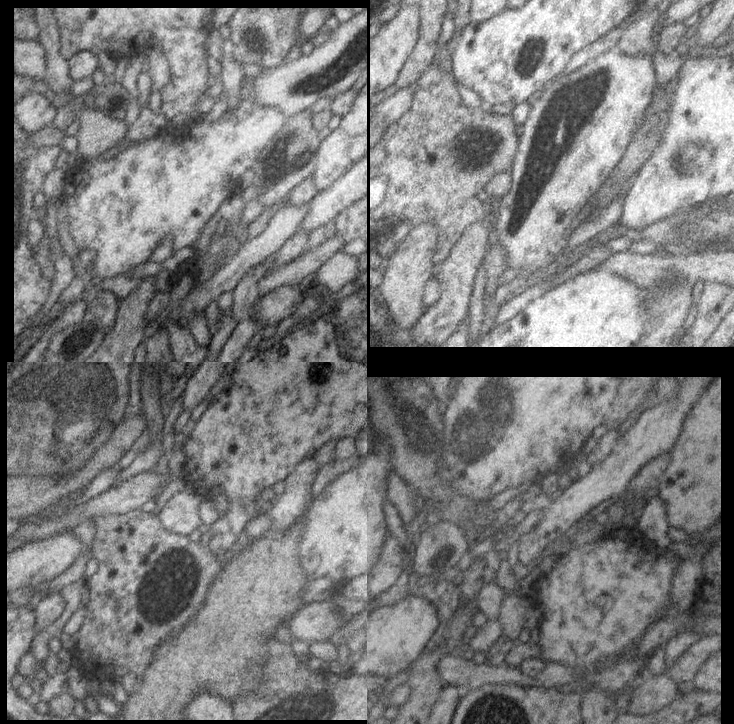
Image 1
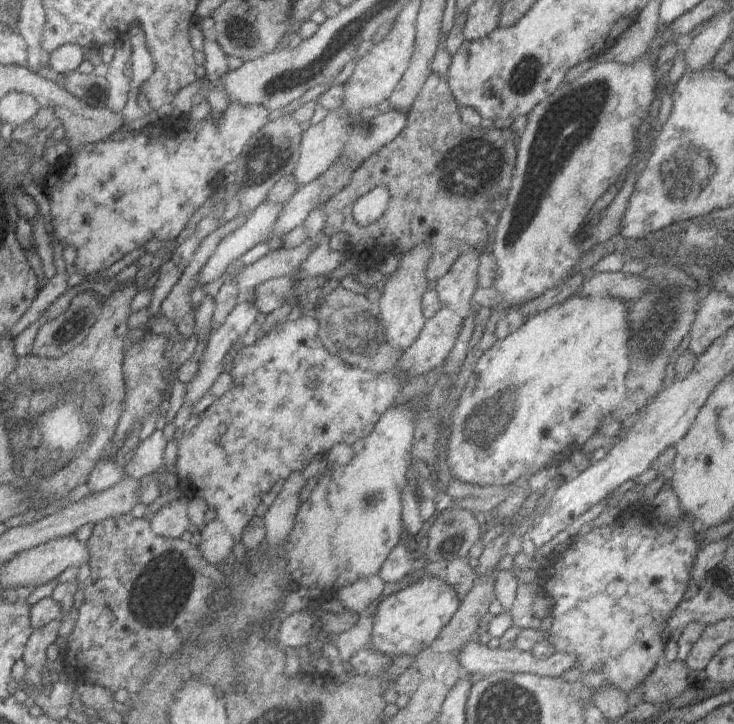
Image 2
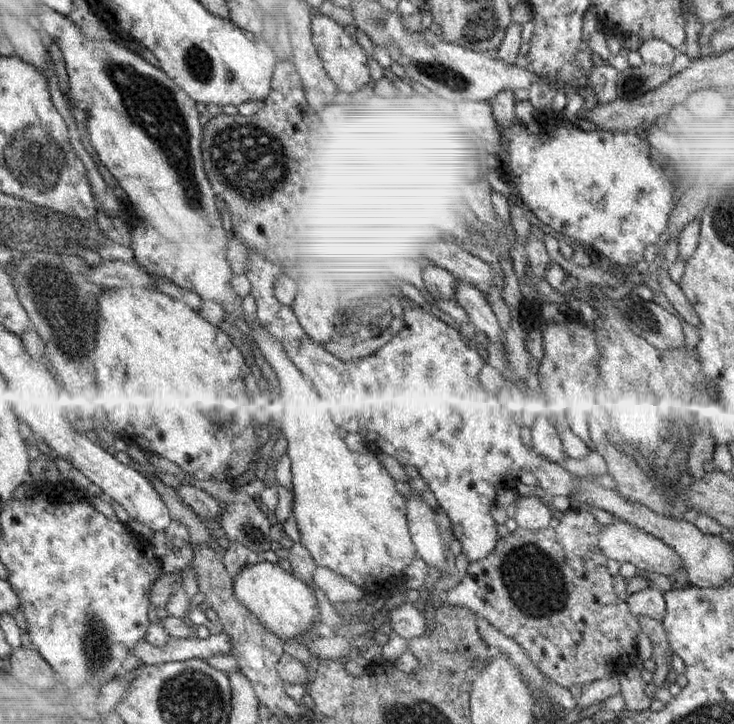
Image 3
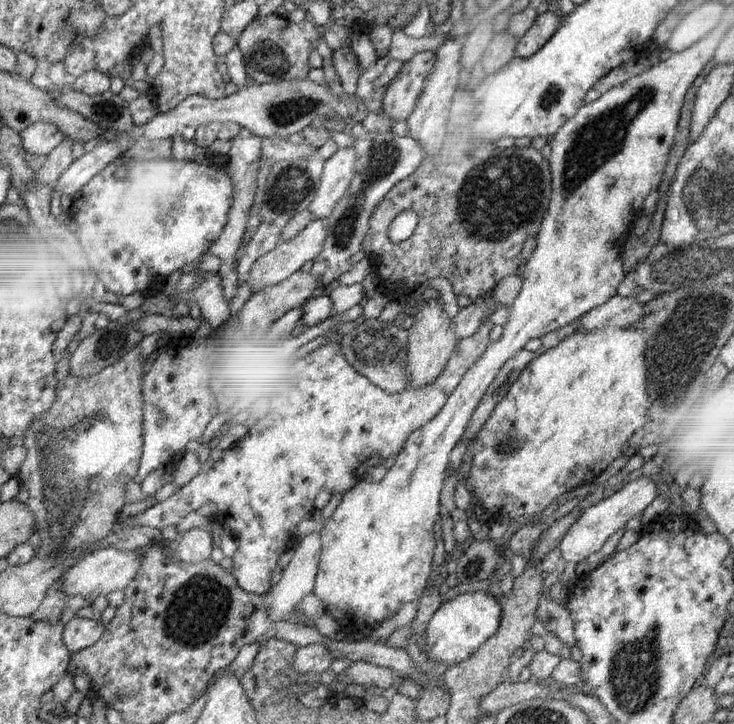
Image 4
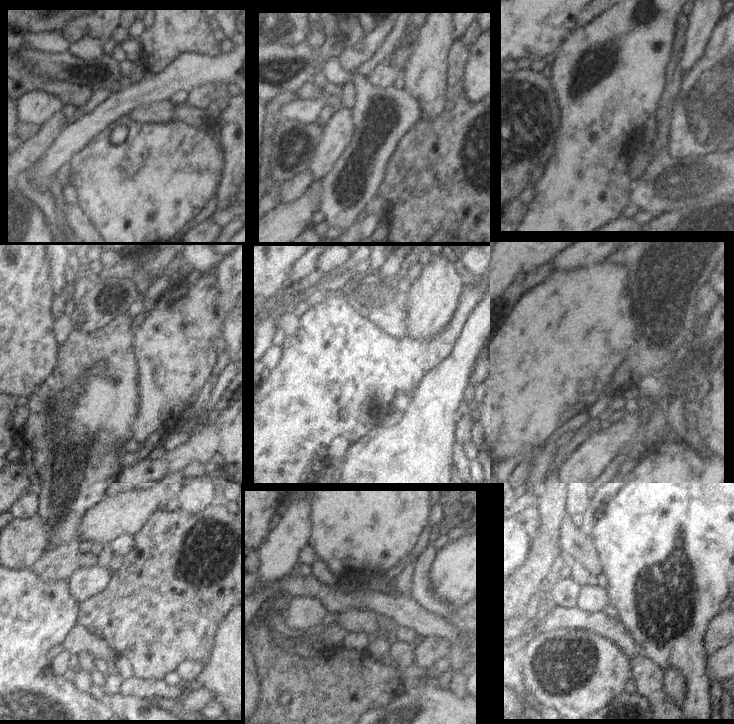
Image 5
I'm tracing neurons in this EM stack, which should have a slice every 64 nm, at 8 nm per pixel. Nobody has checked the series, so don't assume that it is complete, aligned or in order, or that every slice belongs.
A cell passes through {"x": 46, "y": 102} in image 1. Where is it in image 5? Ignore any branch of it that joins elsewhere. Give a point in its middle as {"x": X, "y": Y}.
{"x": 37, "y": 108}

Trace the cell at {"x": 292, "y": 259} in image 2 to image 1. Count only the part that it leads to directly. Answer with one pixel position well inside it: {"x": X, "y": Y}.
{"x": 293, "y": 273}

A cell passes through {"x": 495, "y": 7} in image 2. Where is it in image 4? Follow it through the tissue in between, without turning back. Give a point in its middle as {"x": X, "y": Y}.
{"x": 502, "y": 50}

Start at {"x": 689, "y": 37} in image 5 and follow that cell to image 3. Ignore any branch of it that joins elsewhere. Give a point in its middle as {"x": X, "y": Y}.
{"x": 26, "y": 43}

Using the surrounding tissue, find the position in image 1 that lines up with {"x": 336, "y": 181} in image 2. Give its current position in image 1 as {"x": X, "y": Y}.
{"x": 350, "y": 188}

